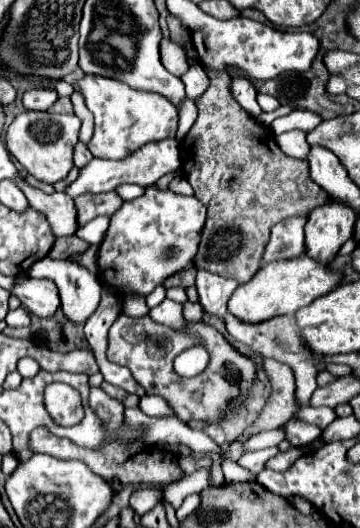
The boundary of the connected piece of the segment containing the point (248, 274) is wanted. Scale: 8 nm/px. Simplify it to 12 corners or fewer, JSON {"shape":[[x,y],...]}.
{"shape":[[211,76],[181,172],[197,268],[249,282],[269,230],[329,200]]}

